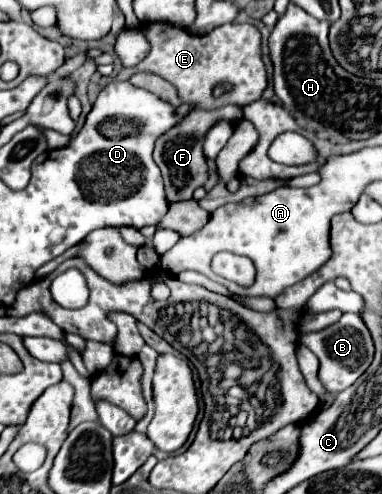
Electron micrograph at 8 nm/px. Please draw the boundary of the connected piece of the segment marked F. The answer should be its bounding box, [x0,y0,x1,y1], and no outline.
[153,104,243,202]

